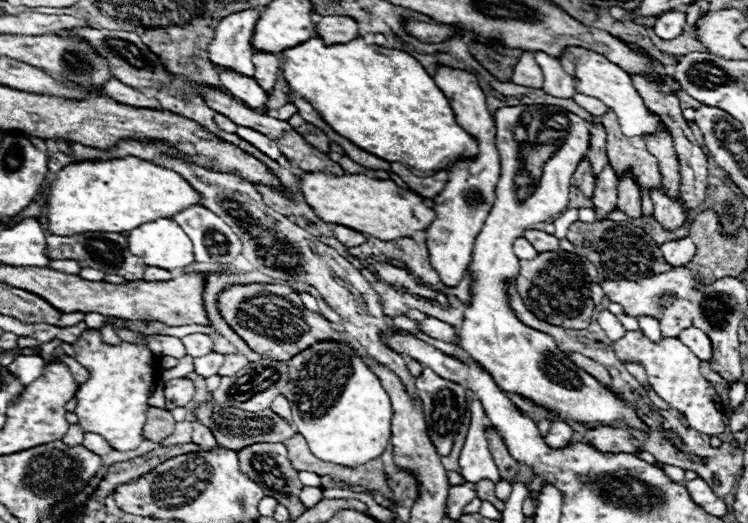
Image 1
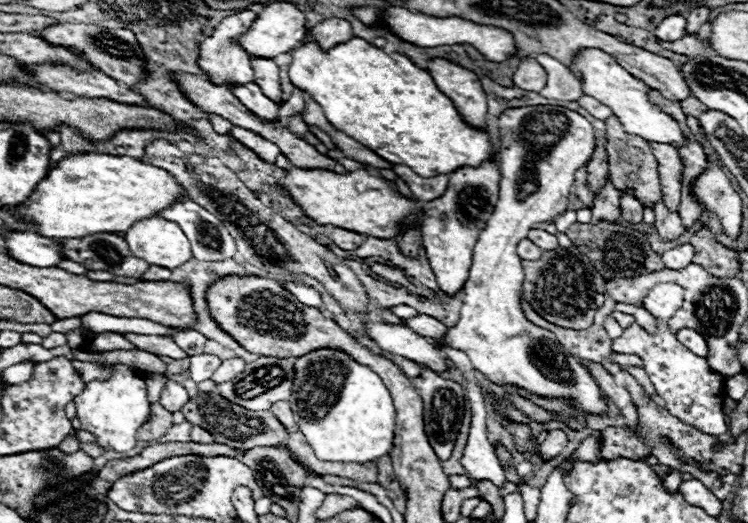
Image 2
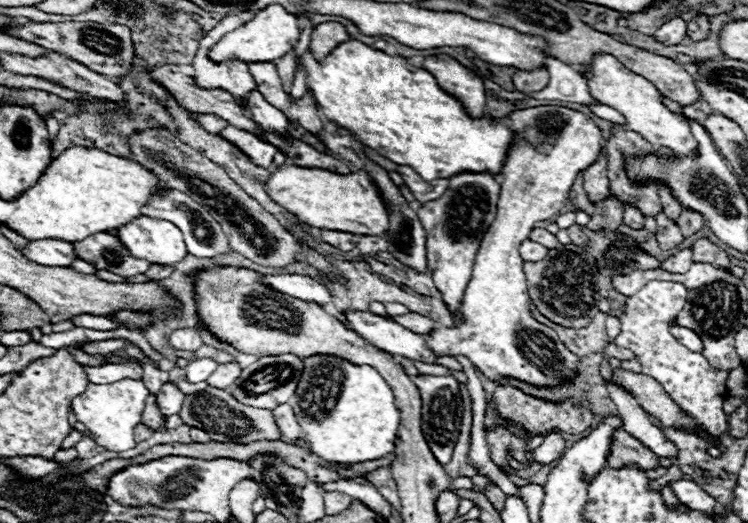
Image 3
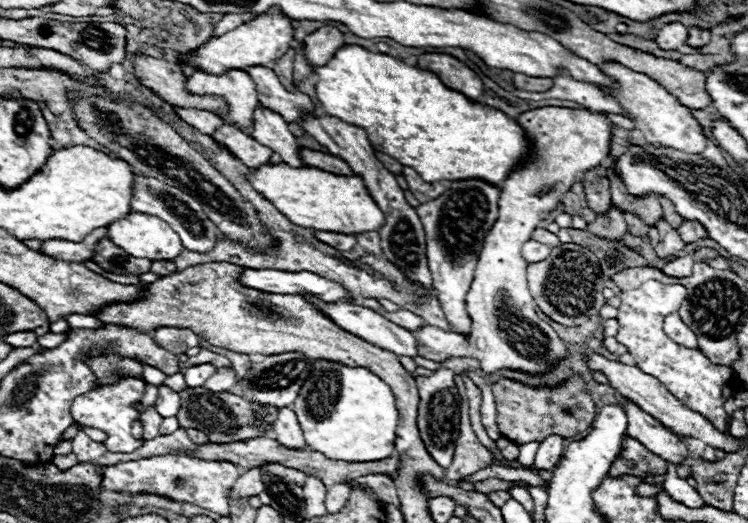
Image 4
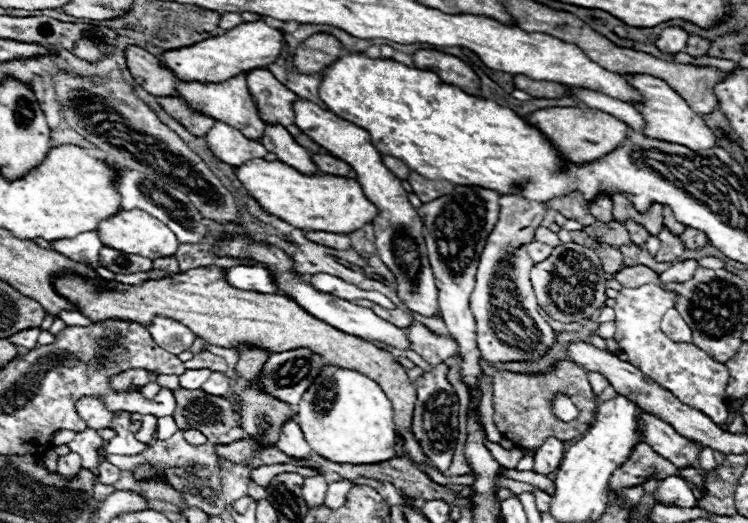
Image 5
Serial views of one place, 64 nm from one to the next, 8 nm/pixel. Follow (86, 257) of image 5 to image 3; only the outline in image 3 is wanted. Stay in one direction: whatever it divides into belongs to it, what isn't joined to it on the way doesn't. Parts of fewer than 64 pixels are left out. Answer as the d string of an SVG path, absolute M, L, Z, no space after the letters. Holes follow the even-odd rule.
M28 240L26 246L16 246L28 260L46 266L68 266L76 260L70 242L62 240Z

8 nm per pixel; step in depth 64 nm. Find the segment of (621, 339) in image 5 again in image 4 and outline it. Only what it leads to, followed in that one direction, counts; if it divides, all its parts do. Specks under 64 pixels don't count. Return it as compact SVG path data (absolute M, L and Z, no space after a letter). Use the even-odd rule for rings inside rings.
M648 280L644 282L640 288L630 290L630 292L622 292L620 294L620 308L618 308L618 324L620 330L616 334L616 340L620 344L624 344L628 348L628 352L634 356L634 360L638 362L638 368L650 376L654 376L656 380L660 380L670 392L672 396L676 396L686 408L690 408L692 412L702 414L718 432L726 432L728 430L728 414L724 412L724 402L730 398L732 390L730 390L730 378L732 378L732 368L728 366L716 366L712 364L700 350L690 350L686 346L676 344L672 338L666 336L666 332L662 330L664 318L668 316L668 312L672 310L680 310L682 302L686 300L686 288L682 284L662 284L658 280Z

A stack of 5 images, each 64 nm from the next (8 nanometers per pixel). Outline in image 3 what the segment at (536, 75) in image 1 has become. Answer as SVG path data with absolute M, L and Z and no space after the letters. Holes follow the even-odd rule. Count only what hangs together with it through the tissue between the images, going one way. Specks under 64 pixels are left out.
M534 68L532 72L516 70L514 86L520 92L540 92L542 88L548 86L548 72L546 68Z

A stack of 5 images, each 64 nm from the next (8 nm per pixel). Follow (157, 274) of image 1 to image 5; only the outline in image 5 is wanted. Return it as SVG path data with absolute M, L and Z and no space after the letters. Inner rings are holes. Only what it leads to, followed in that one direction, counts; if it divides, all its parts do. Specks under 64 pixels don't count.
M168 256L168 258L162 258L162 260L154 260L154 270L164 270L168 274L178 274L180 272L178 260L174 256Z

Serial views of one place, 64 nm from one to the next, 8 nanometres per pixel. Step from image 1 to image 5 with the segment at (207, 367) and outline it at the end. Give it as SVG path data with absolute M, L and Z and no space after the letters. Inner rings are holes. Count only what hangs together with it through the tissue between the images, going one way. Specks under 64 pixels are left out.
M200 368L200 370L186 370L182 376L180 376L180 384L182 388L188 388L188 390L194 390L194 388L200 388L208 378L210 378L210 370L208 368Z

